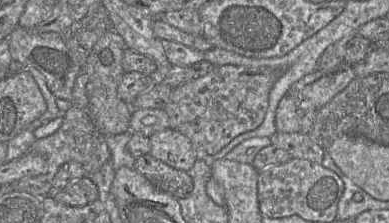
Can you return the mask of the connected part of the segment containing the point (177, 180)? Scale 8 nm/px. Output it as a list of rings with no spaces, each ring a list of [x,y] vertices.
[[[149,153],[136,158],[134,168],[158,190],[176,199],[187,197],[192,192],[193,180],[187,172],[170,167]]]

